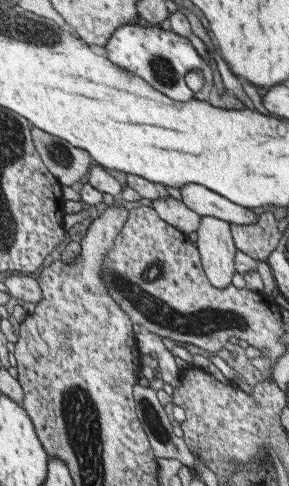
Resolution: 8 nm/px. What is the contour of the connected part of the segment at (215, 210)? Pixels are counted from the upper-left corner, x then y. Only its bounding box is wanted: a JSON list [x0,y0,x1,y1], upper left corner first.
[178,185,257,225]

